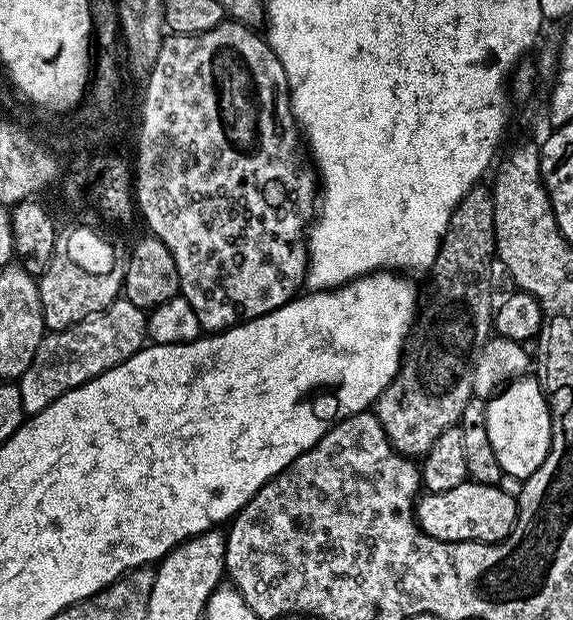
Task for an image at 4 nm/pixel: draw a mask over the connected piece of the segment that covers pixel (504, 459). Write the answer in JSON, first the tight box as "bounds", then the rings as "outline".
{"bounds":[486,375,552,478],"outline":[[[527,375],[511,380],[501,391],[495,392],[486,401],[486,430],[488,443],[492,443],[492,451],[496,451],[503,474],[507,478],[531,477],[536,467],[544,463],[552,439],[550,405],[546,402],[541,384],[533,376]]]}

